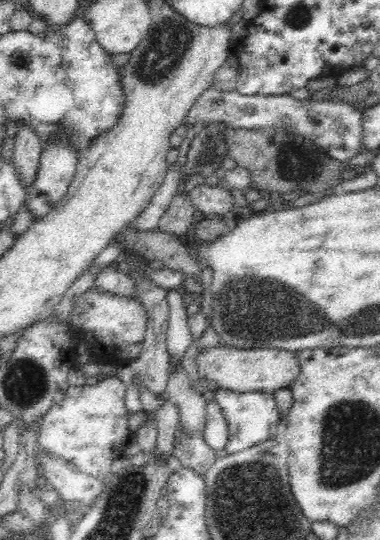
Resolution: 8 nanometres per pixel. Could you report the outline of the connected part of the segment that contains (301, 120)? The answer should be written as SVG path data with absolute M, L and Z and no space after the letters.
M210 87L189 109L184 123L187 126L196 124L198 128L211 122L226 122L232 129L269 128L277 132L296 132L312 140L331 158L347 164L363 152L362 111L346 102L309 102L283 95L247 96L236 91L219 91Z

